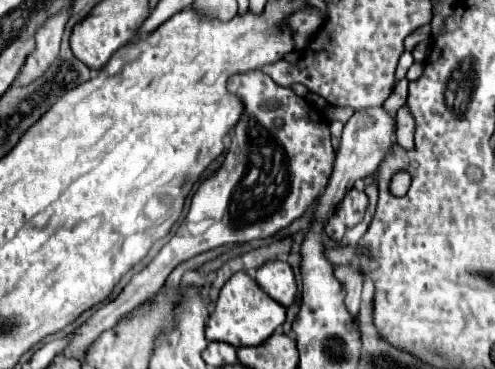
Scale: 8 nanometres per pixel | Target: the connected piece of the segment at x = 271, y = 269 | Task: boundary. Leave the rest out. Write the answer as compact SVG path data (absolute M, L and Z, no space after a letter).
M281 260L265 262L257 270L255 280L261 286L261 290L265 290L265 294L269 294L285 308L289 308L297 300L297 282L289 262L281 262Z

